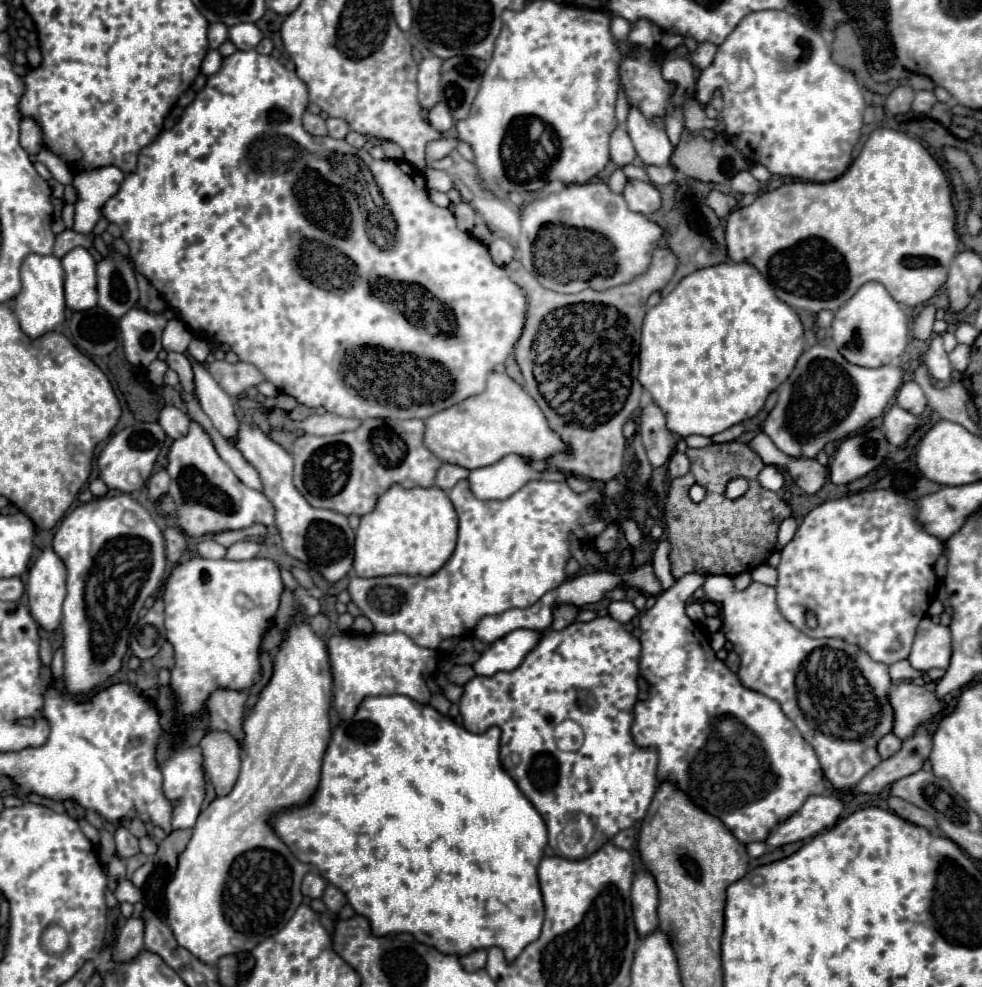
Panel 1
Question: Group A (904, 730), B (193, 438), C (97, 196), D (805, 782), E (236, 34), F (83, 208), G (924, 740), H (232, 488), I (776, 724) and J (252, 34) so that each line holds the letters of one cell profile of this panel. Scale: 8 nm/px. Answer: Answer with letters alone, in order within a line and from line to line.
A
B H
C F
D I
E J
G

